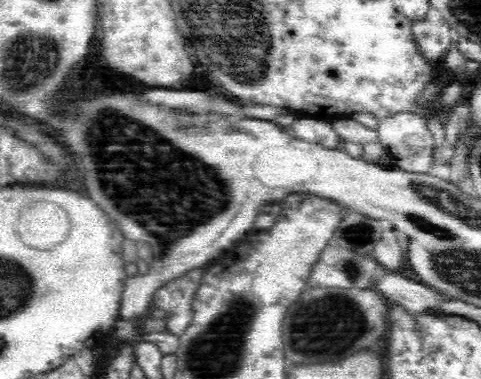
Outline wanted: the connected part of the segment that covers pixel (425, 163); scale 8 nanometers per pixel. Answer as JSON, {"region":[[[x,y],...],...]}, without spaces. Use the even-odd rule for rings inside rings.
{"region":[[[400,109],[396,112],[388,113],[379,119],[378,136],[379,142],[397,158],[400,169],[406,172],[428,173],[433,165],[432,134],[427,129],[425,118],[416,110]]]}

